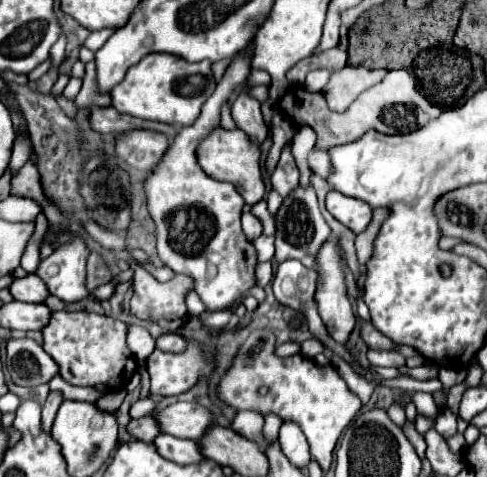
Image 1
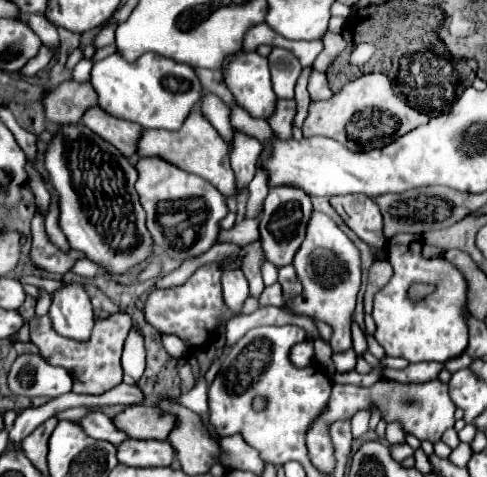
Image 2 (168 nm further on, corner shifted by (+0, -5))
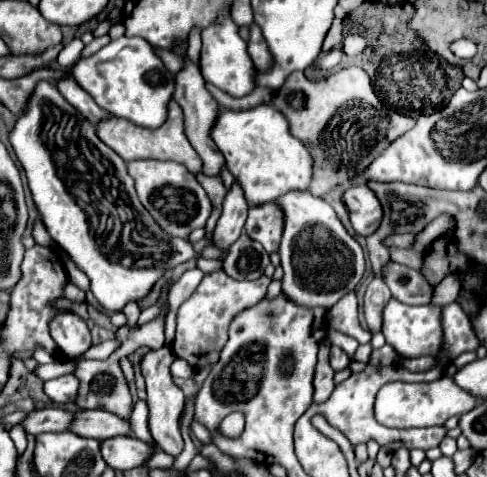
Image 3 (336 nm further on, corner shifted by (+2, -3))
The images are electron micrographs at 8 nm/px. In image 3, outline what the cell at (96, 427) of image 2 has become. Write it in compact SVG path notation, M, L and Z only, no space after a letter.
M60 407L36 409L28 415L28 419L22 425L26 433L32 433L32 435L40 435L44 431L70 431L72 411L66 411Z

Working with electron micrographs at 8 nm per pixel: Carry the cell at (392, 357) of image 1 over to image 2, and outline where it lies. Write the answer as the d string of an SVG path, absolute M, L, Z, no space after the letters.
M352 320L350 331L352 331L352 341L354 341L354 351L360 355L366 351L366 337L364 331L360 329L355 320Z

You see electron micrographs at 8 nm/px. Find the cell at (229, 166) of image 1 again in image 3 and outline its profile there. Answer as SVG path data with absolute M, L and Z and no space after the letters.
M170 101L170 105L168 105L168 121L162 127L158 127L158 129L138 127L138 125L126 121L126 119L112 117L108 121L100 121L100 125L98 125L98 137L104 143L108 143L108 147L112 147L124 161L134 161L134 159L176 161L176 163L186 165L186 169L192 175L202 173L200 155L196 153L196 149L186 139L186 133L184 133L184 113L182 113L182 109L180 109L180 105L176 101Z

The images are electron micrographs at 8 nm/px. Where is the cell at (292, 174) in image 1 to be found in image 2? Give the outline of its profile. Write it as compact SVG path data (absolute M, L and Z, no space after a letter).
M238 51L224 59L222 75L226 87L234 95L234 101L253 117L267 121L272 107L276 105L268 59L256 51Z

